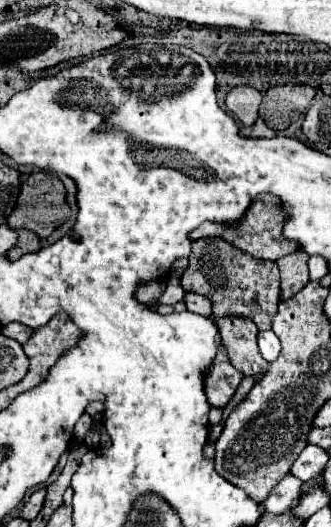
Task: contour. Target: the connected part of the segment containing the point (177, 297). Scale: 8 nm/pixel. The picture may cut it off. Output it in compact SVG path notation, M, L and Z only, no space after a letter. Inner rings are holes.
M170 277L166 289L164 289L162 297L158 297L156 305L174 305L174 303L182 301L182 297L184 297L184 289L180 285L180 279L178 277Z

